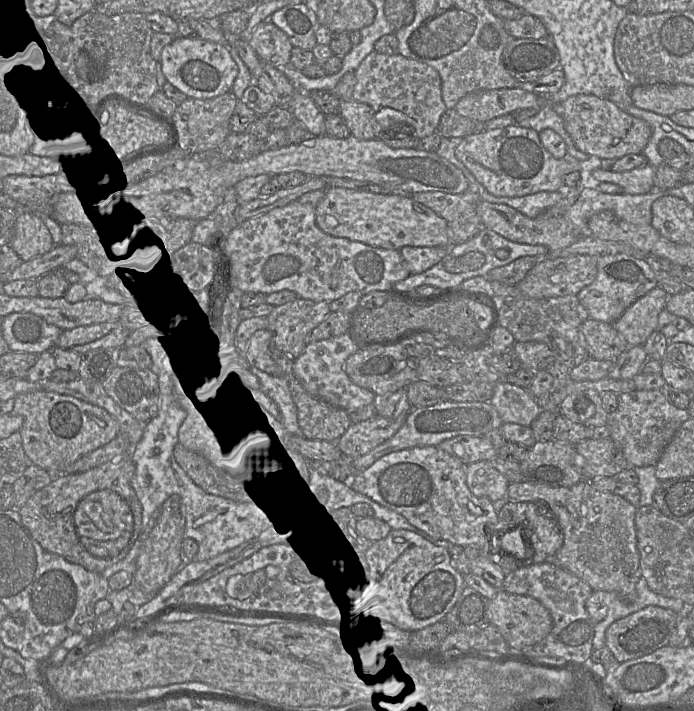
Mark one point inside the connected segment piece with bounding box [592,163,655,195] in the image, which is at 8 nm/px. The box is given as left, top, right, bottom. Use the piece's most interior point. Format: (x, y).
(637, 181)

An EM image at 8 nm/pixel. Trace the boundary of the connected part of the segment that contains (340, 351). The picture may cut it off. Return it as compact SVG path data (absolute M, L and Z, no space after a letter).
M347 333L325 340L309 341L302 354L294 359L293 375L311 396L333 407L348 411L370 405L376 395L354 384L345 372L347 358L359 349Z

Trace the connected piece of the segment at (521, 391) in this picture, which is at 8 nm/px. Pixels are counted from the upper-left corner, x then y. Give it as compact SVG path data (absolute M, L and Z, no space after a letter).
M504 379L494 385L489 403L498 412L503 423L530 426L541 412L536 399L527 389Z

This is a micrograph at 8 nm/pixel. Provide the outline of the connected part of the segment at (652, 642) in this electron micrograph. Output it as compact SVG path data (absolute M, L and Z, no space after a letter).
M647 606L624 618L613 622L606 630L605 646L618 663L648 655L655 650L669 645L678 614L671 609L659 606Z

